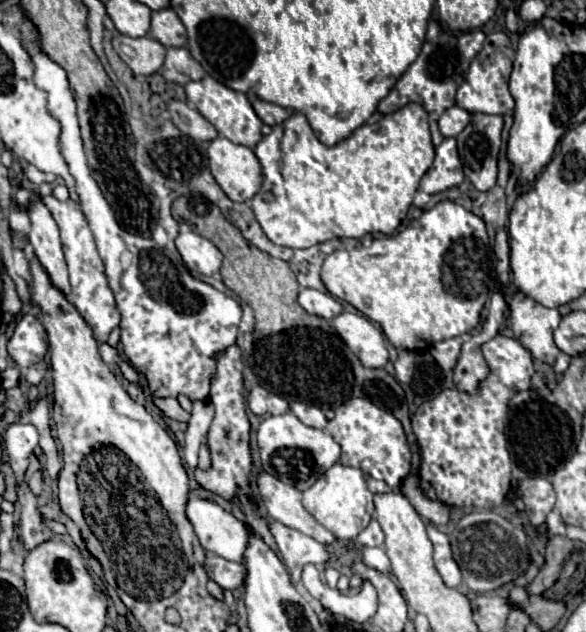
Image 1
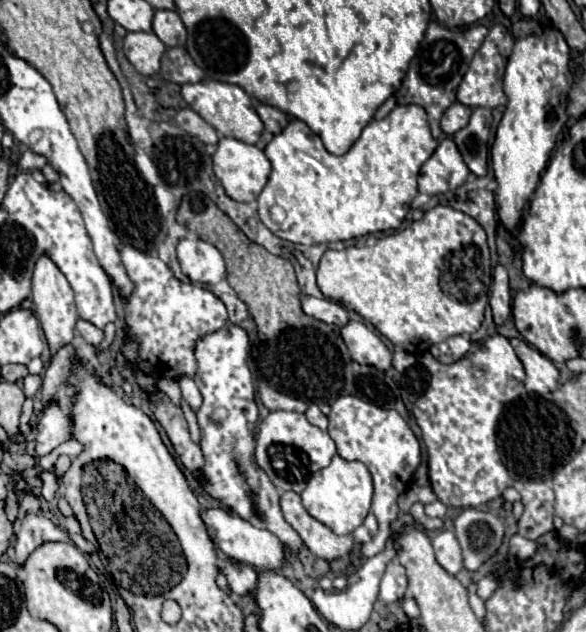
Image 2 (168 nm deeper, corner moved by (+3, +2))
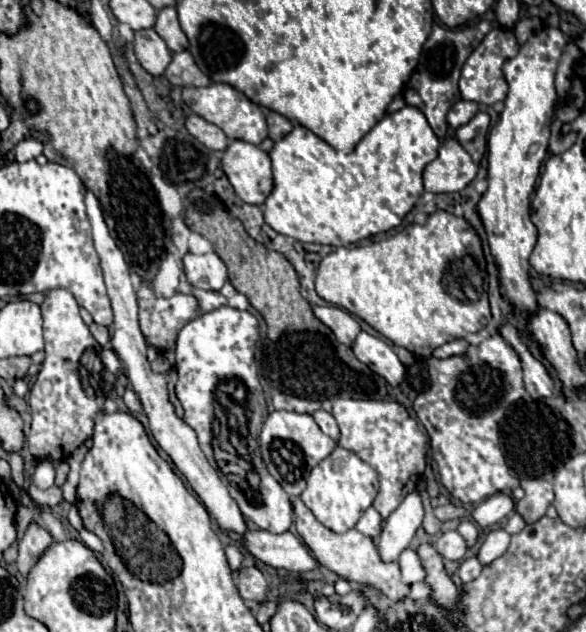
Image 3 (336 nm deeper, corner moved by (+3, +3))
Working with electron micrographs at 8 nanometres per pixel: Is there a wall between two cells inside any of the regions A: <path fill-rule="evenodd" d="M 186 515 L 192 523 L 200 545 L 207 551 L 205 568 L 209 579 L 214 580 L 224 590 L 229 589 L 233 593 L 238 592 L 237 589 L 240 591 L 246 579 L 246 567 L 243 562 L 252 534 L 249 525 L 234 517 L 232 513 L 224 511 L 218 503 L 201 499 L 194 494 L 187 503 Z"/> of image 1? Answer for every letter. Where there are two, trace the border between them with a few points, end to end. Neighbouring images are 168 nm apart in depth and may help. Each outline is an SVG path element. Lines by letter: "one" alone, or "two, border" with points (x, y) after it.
A: two, border (207, 552), (214, 552), (219, 556), (242, 564)

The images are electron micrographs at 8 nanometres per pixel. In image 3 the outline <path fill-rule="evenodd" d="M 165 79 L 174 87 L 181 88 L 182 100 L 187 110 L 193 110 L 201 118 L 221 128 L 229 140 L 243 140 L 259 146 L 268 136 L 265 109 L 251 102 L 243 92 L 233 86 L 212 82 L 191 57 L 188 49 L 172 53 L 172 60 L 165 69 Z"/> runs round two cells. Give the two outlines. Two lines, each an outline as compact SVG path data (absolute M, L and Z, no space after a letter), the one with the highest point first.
M188 49L172 53L172 60L165 69L165 79L174 87L205 87L212 83L205 73L197 67Z
M209 83L205 87L182 87L182 100L187 110L193 110L201 118L221 128L229 140L243 140L259 146L268 136L265 109L251 102L243 92L223 83Z

